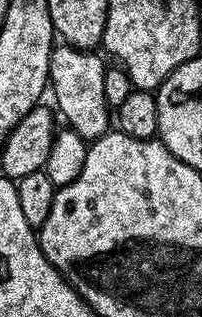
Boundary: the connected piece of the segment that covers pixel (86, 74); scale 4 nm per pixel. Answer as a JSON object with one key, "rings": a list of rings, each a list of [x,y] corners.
{"rings":[[[57,45],[54,46],[53,52],[51,53],[51,57],[49,58],[49,85],[48,90],[51,92],[53,91],[53,99],[57,102],[56,110],[59,112],[61,110],[61,115],[65,118],[64,126],[68,128],[68,130],[74,131],[75,133],[79,133],[79,137],[83,137],[86,141],[92,141],[97,139],[99,136],[105,134],[106,131],[110,130],[111,127],[111,108],[107,103],[106,94],[103,93],[103,81],[104,81],[104,73],[107,68],[107,63],[104,58],[100,54],[97,56],[98,52],[96,50],[91,51],[81,51],[77,47],[70,47],[68,45]]]}

